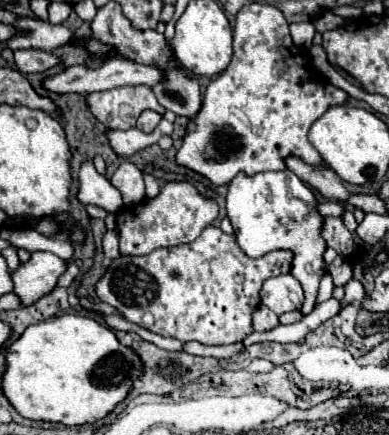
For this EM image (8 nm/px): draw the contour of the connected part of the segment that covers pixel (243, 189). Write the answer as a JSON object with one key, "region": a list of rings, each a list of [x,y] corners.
{"region":[[[264,171],[252,177],[238,173],[228,185],[226,213],[232,221],[236,241],[248,257],[262,257],[274,249],[294,251],[290,273],[300,281],[304,289],[302,313],[308,315],[314,309],[318,283],[320,277],[324,275],[322,253],[326,249],[326,241],[320,235],[322,217],[318,215],[316,205],[306,203],[290,193],[290,189],[298,189],[298,187],[304,187],[304,183],[296,175],[286,171]]]}

